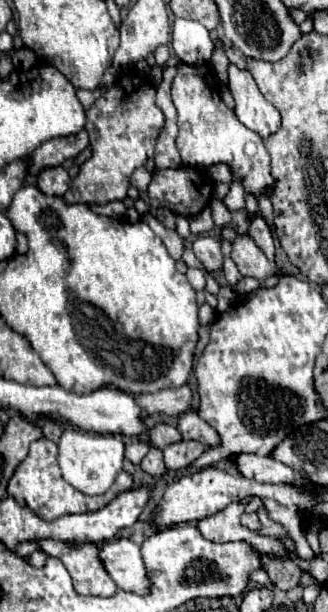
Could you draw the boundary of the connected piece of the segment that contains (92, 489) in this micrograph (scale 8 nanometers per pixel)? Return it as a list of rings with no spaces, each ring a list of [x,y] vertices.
[[[66,428],[58,442],[58,464],[62,478],[76,490],[88,496],[104,494],[112,484],[116,474],[122,470],[124,462],[124,442],[114,434],[96,434],[76,428]]]

